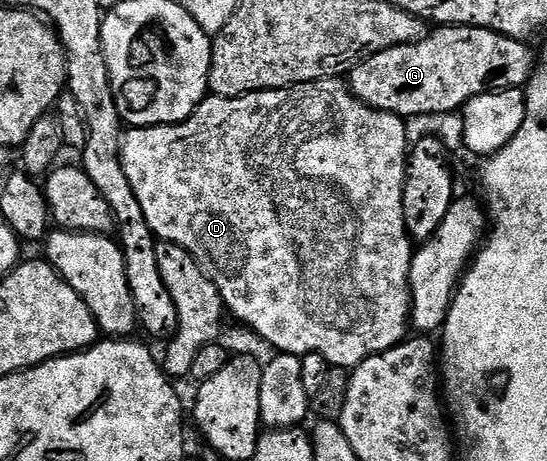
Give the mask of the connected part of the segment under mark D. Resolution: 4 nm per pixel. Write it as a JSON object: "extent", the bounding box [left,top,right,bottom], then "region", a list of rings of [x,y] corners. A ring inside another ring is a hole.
{"extent":[121,78,415,370],"region":[[[334,78],[332,80],[316,80],[306,84],[296,84],[290,88],[272,88],[266,92],[249,92],[246,96],[215,96],[206,95],[196,110],[191,113],[183,122],[178,124],[160,124],[150,128],[134,128],[132,126],[124,129],[121,138],[121,165],[127,174],[127,182],[131,182],[131,190],[135,190],[135,198],[139,198],[139,206],[143,206],[143,218],[147,218],[147,226],[151,226],[154,236],[158,241],[166,240],[175,246],[183,246],[187,254],[199,262],[199,266],[215,282],[215,286],[221,295],[221,302],[230,313],[234,312],[251,331],[257,336],[262,336],[271,347],[277,348],[278,353],[287,356],[305,356],[308,352],[321,354],[329,366],[346,368],[352,370],[380,352],[386,352],[402,343],[410,331],[411,321],[409,319],[409,275],[411,274],[411,262],[415,251],[414,241],[409,239],[409,231],[405,225],[403,214],[403,186],[405,185],[405,166],[407,157],[411,151],[411,139],[409,132],[405,129],[406,121],[402,117],[390,112],[380,112],[371,106],[367,106],[359,98],[355,98],[349,91],[349,85],[344,79]]]}

